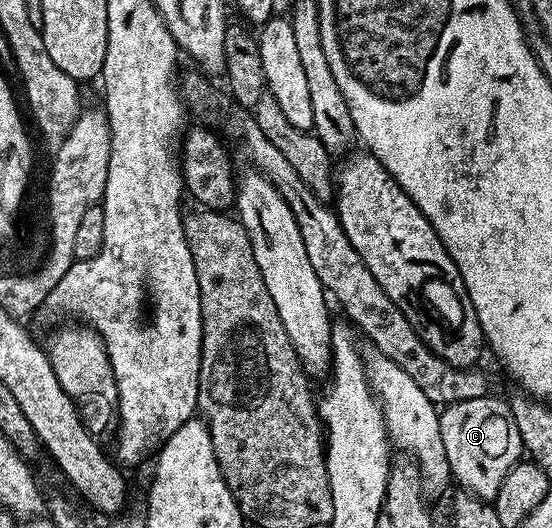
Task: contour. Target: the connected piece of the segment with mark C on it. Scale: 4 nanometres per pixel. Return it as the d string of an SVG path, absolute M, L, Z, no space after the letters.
M493 398L450 403L440 412L443 449L447 449L450 476L458 483L458 488L490 501L499 493L503 477L523 459L519 425L515 425L509 404L504 398Z

